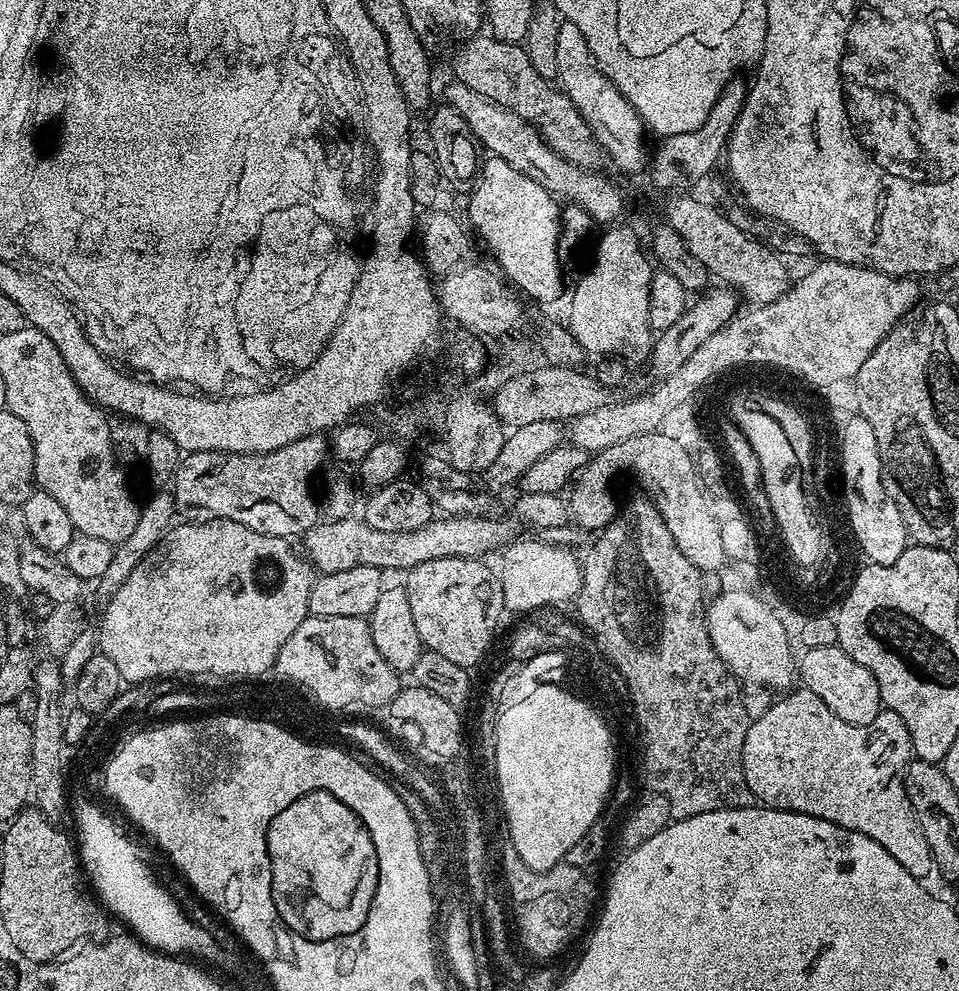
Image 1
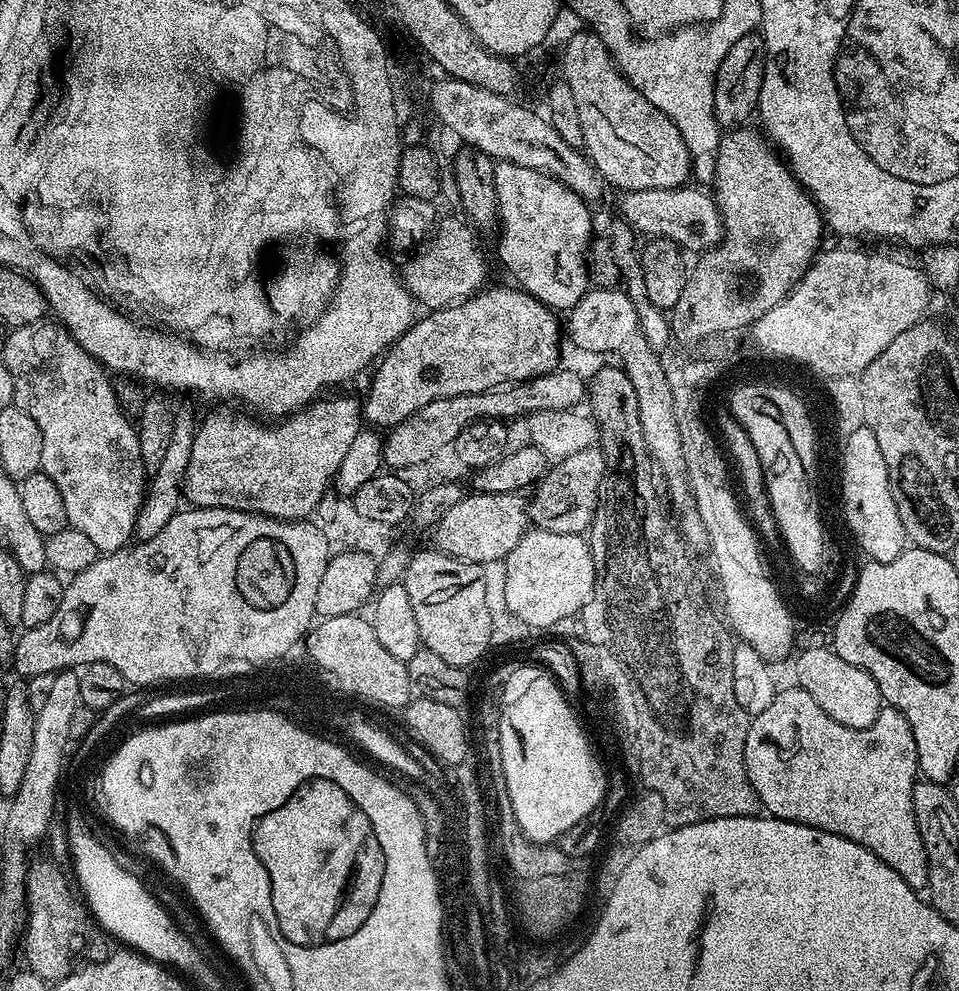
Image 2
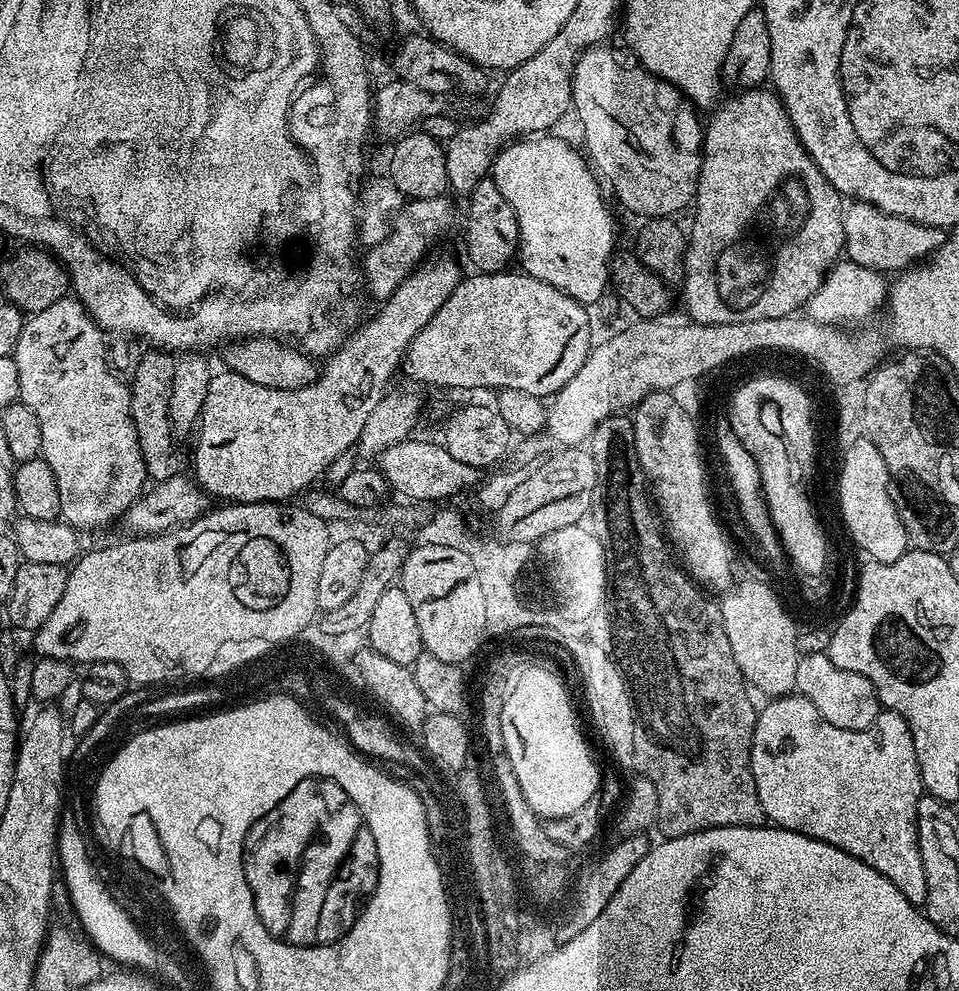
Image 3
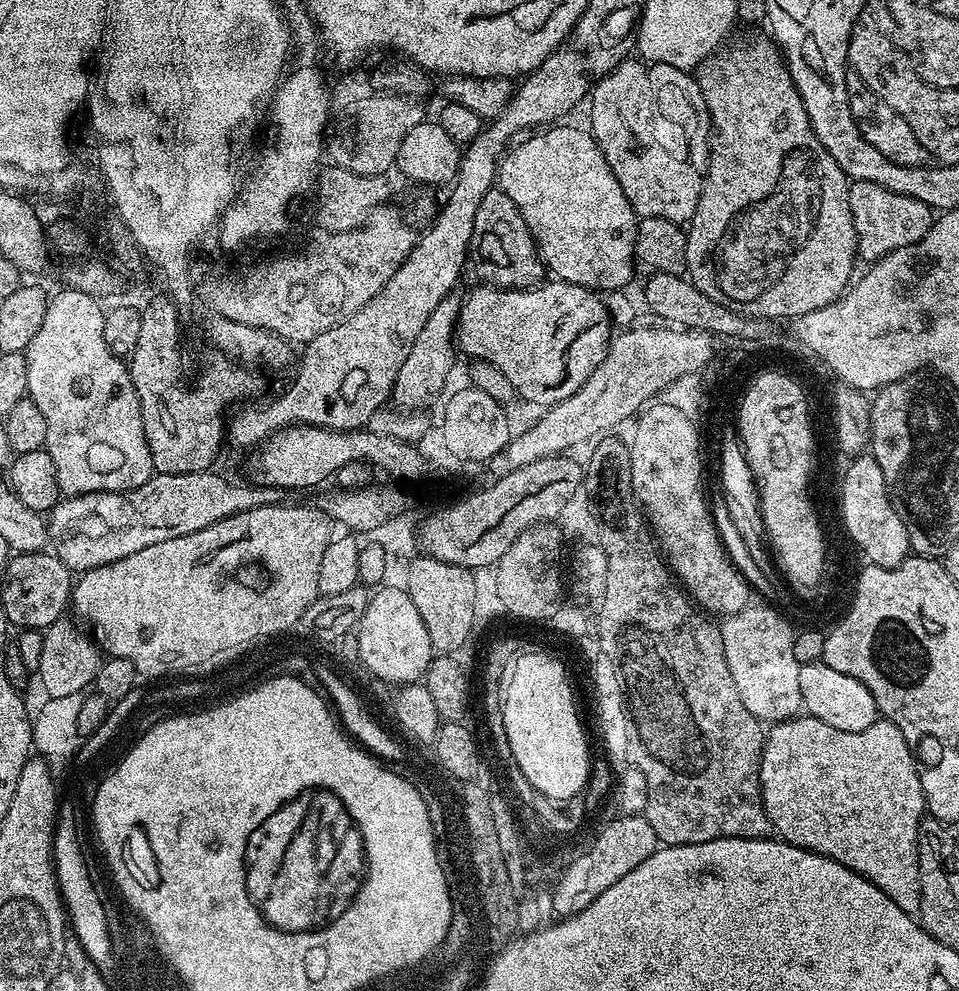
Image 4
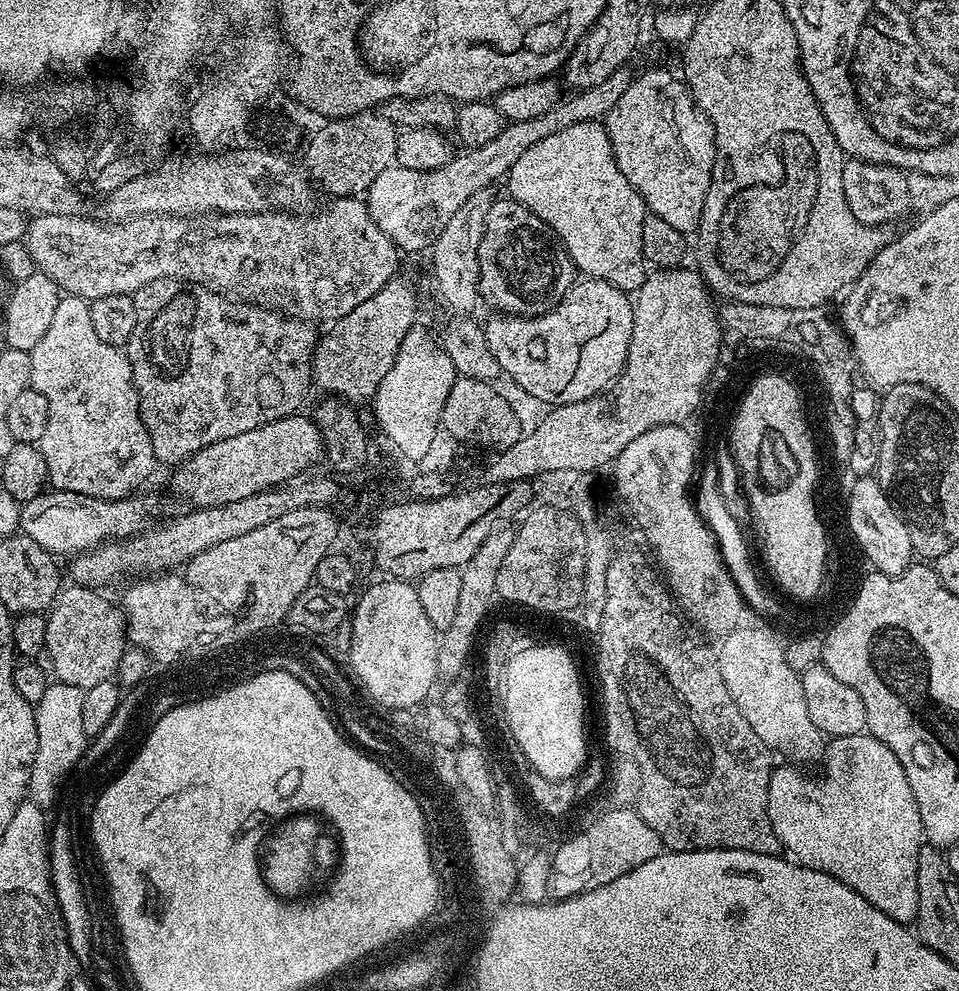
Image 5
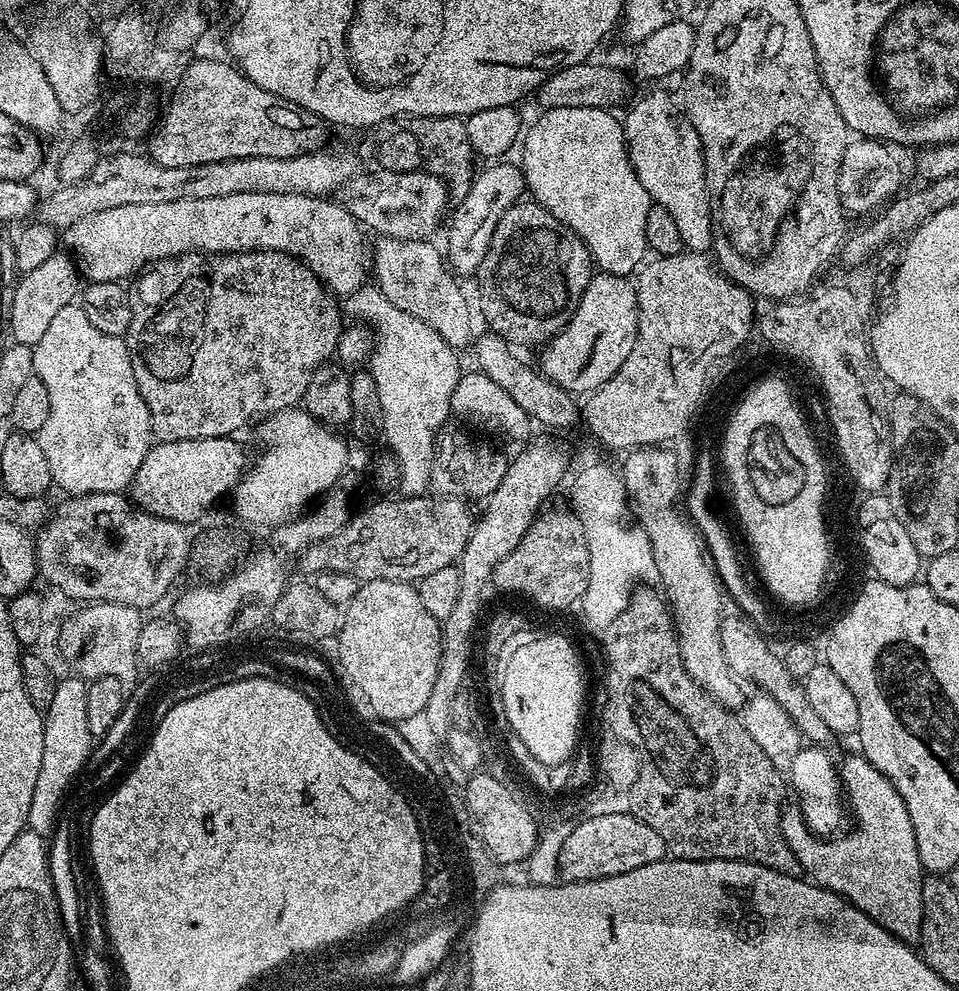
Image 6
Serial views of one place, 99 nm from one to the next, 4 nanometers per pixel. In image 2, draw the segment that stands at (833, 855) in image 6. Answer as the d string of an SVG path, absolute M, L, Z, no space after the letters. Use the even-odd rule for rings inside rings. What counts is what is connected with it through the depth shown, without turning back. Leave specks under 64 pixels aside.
M799 686L781 687L770 706L751 717L744 761L750 786L760 799L761 809L778 820L789 820L850 838L870 854L882 858L890 870L902 874L902 882L917 890L928 887L928 859L922 846L922 834L914 818L912 791L918 779L916 747L910 722L897 708L881 707L878 718L865 728L842 726L834 722Z

